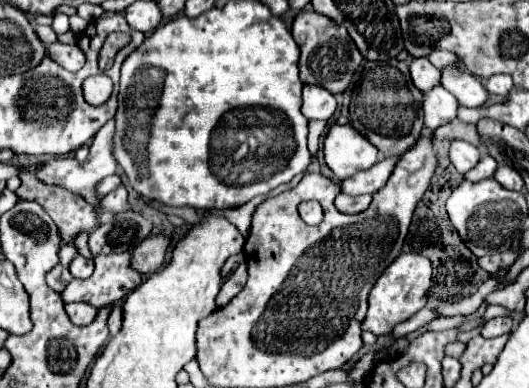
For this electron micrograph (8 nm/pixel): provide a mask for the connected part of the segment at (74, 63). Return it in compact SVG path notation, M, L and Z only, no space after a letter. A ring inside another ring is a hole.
M56 41L48 47L48 55L68 71L78 71L84 65L84 53L78 49L78 45L64 45Z

